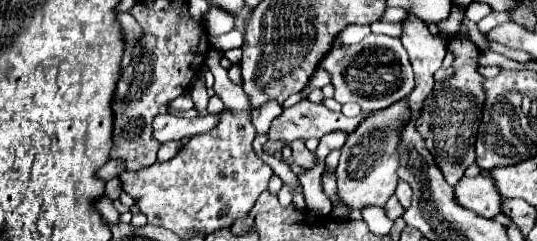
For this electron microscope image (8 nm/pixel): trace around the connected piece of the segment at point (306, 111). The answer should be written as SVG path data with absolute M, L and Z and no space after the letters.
M302 99L300 103L286 107L274 121L268 131L270 139L284 139L284 141L294 141L294 139L322 139L326 133L332 131L342 131L350 135L366 115L362 113L360 117L344 117L342 113L334 113L326 109L324 105L316 105L308 99Z

